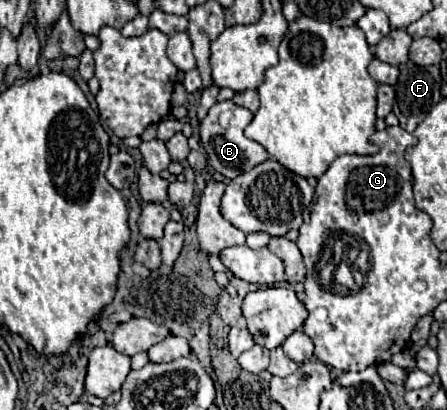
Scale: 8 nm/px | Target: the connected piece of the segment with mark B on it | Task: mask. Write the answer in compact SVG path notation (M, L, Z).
M226 100L226 102L216 102L210 108L204 122L200 124L200 136L202 136L200 142L208 154L208 162L214 170L222 172L226 178L236 178L236 176L252 170L256 164L270 158L262 144L248 140L244 136L244 128L252 122L252 118L254 118L254 114L250 110L244 110L244 108L236 106L232 100Z

